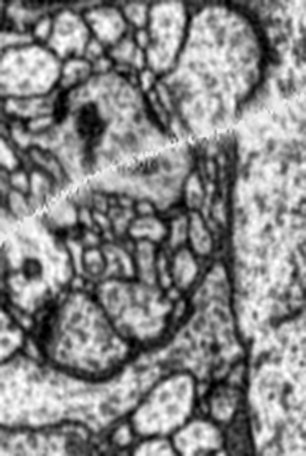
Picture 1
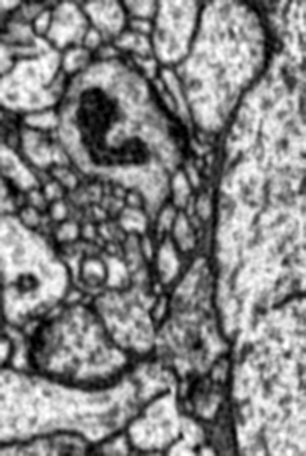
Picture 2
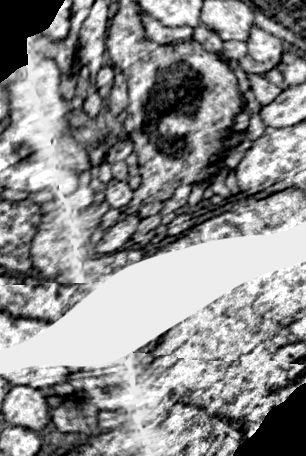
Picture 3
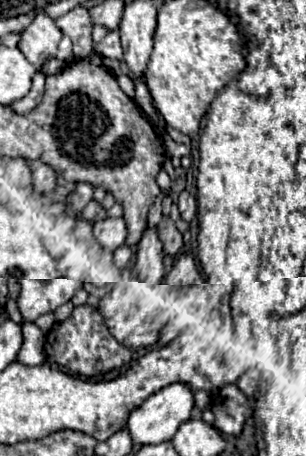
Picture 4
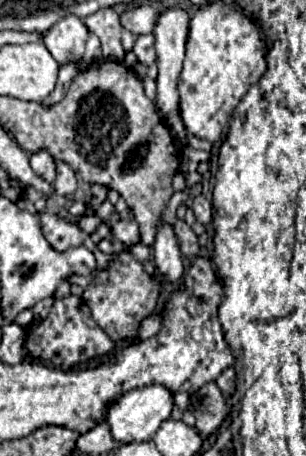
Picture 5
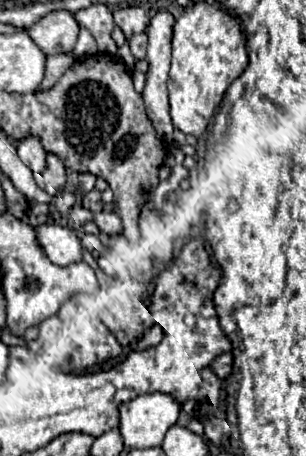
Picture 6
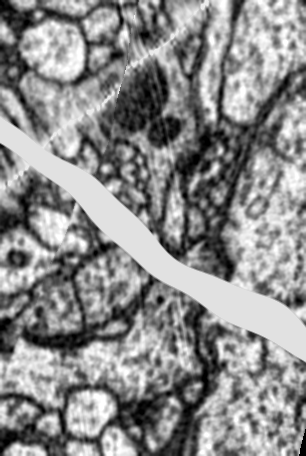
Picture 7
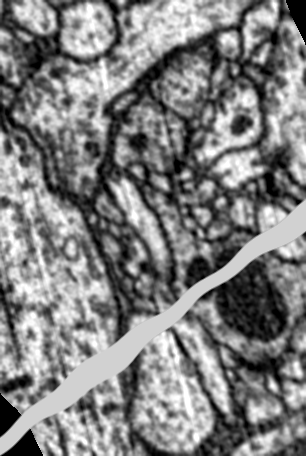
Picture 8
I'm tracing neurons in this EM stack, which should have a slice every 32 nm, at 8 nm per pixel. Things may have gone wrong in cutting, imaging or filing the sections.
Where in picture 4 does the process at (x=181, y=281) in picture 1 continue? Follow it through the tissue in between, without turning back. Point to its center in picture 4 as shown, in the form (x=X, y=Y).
(x=150, y=263)

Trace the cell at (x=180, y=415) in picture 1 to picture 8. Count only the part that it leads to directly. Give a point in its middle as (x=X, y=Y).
(x=90, y=29)

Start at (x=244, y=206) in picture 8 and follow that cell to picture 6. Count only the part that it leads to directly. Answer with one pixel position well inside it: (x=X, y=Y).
(x=55, y=178)

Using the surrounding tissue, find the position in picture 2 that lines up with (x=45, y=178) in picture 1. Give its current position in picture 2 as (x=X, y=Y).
(x=59, y=189)

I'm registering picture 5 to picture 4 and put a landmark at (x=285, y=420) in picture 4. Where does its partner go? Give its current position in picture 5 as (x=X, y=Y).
(x=261, y=414)

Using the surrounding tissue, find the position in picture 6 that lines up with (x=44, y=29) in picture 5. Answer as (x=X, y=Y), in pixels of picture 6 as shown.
(x=32, y=21)

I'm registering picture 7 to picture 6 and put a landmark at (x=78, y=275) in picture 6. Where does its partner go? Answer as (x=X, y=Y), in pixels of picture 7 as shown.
(x=74, y=240)

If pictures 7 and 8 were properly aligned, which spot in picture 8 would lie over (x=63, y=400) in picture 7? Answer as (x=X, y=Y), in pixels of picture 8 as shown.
(x=119, y=24)

